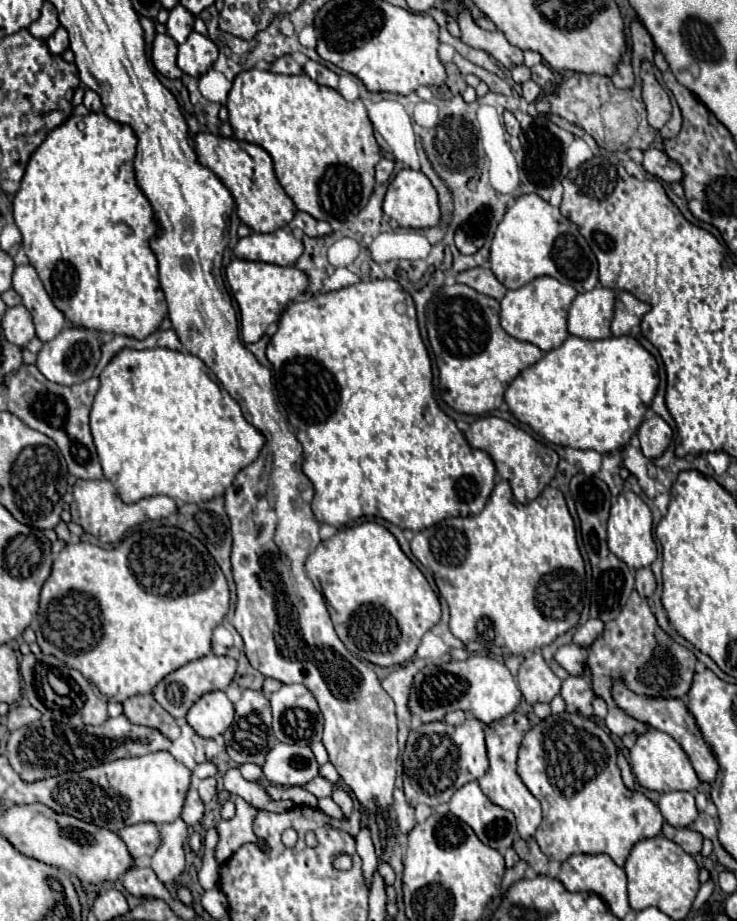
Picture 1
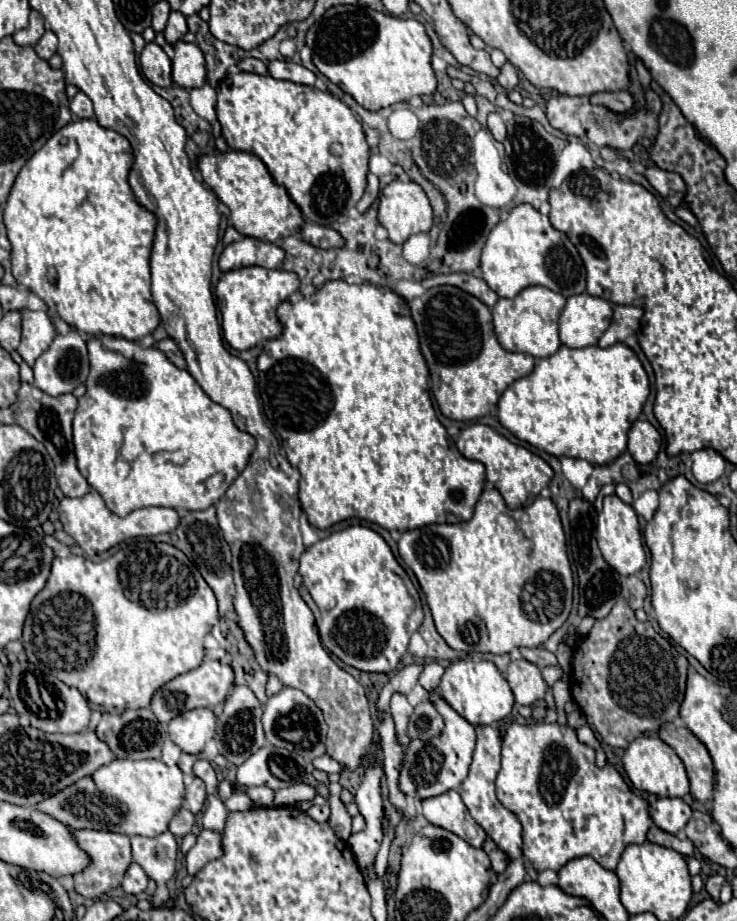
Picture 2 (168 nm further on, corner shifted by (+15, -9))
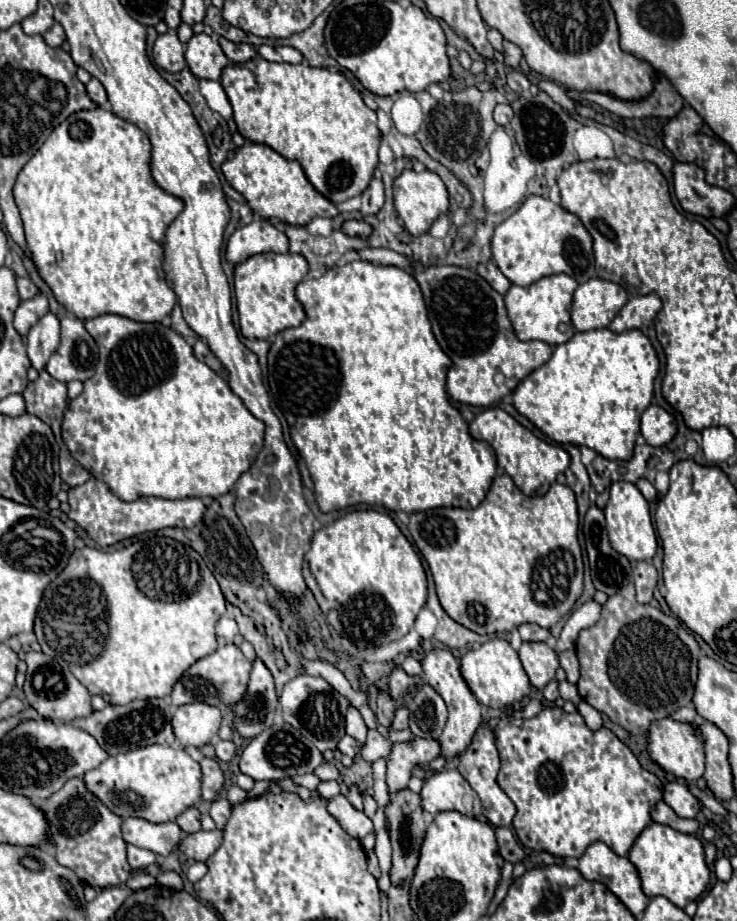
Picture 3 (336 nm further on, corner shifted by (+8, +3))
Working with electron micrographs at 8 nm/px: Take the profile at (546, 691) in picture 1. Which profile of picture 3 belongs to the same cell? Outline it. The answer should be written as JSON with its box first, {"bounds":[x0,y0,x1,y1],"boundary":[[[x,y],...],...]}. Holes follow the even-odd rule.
{"bounds":[519,642,559,690],"boundary":[[[523,642],[519,648],[519,658],[531,678],[531,684],[539,690],[555,678],[555,670],[559,668],[559,656],[547,642]]]}

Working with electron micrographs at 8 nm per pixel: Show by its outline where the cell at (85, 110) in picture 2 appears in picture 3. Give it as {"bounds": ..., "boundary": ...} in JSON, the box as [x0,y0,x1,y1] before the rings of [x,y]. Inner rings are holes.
{"bounds":[87,78,109,110],"boundary":[[[91,78],[91,82],[87,84],[87,94],[93,102],[97,102],[101,108],[109,110],[109,102],[107,102],[107,92],[103,88],[103,84],[97,78]]]}

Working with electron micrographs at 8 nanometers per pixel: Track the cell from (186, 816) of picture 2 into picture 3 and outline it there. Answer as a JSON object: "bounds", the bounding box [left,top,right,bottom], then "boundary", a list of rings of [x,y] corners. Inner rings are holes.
{"bounds":[175,806,201,834],"boundary":[[[195,806],[193,808],[187,808],[175,822],[187,834],[193,834],[193,832],[199,832],[201,830],[201,814],[199,814],[199,810]]]}

